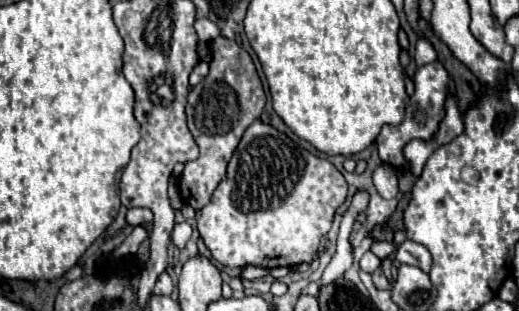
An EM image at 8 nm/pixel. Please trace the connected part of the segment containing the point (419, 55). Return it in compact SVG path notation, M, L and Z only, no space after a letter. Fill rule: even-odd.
M418 38L416 50L414 50L414 60L418 66L424 66L424 64L430 64L436 60L436 50L428 38Z

